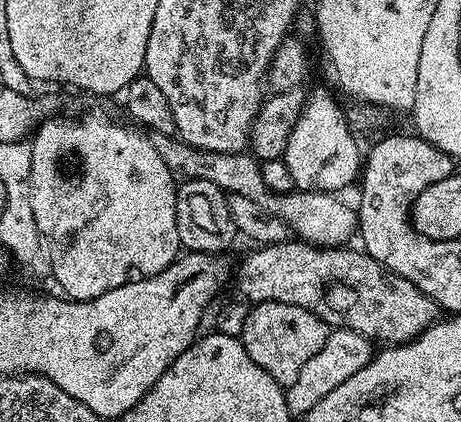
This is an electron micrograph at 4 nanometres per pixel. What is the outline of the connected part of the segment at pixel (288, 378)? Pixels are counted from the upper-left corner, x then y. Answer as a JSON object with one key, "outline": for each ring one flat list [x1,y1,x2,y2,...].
{"outline":[[267,301,249,307,243,333,239,338,243,349,247,349,247,357,251,357,251,361,255,361,263,373,271,373,278,385,287,388,299,381,303,365,307,365,307,361,311,361,311,357,323,349,330,330,329,324,307,309,299,309,299,305]]}

